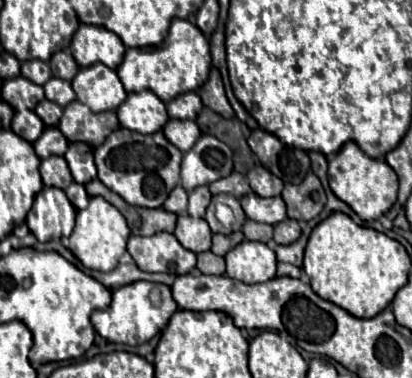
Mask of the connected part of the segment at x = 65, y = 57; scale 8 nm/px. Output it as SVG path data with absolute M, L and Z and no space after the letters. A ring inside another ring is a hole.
M57 51L49 59L49 65L51 65L51 71L53 71L55 77L61 77L61 79L67 79L67 81L71 81L75 77L75 73L79 71L79 65L75 63L75 59L69 51Z

